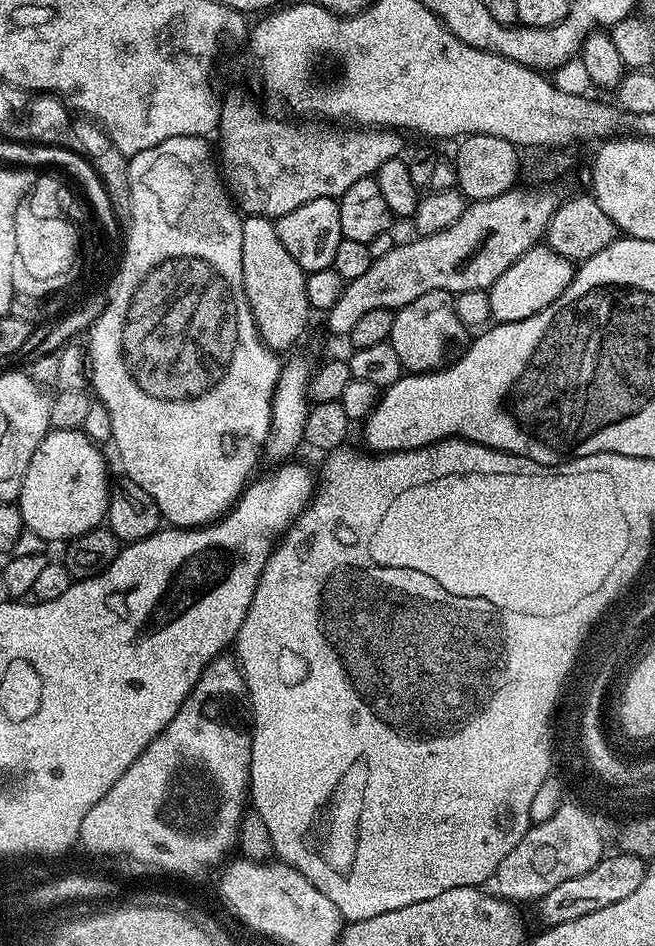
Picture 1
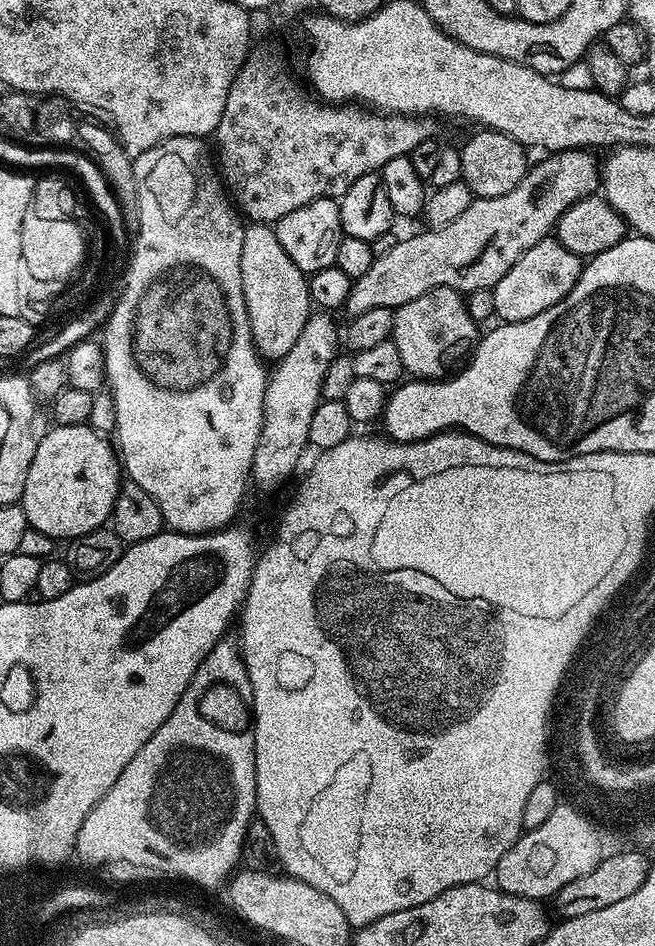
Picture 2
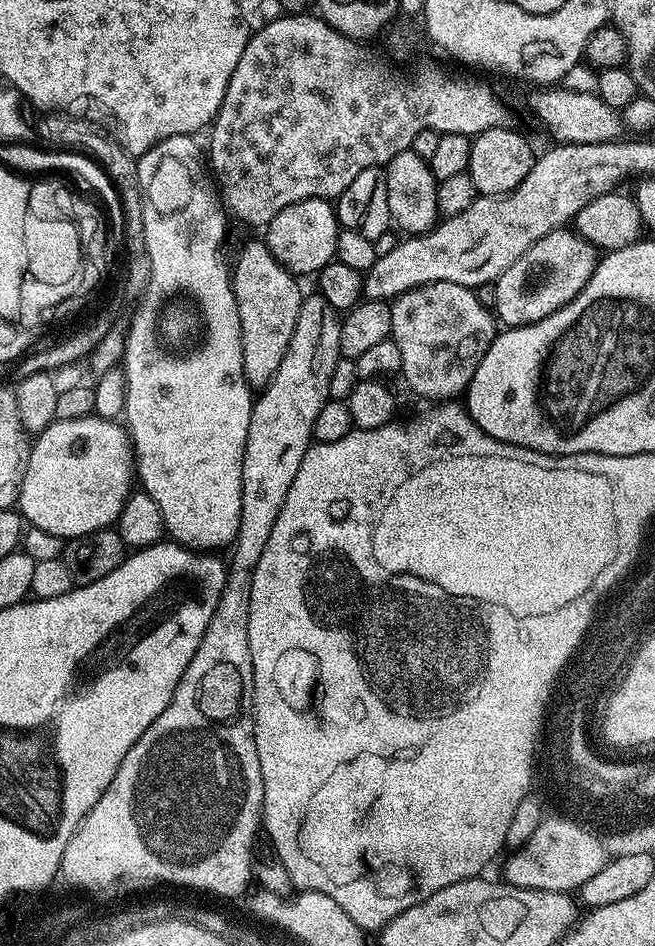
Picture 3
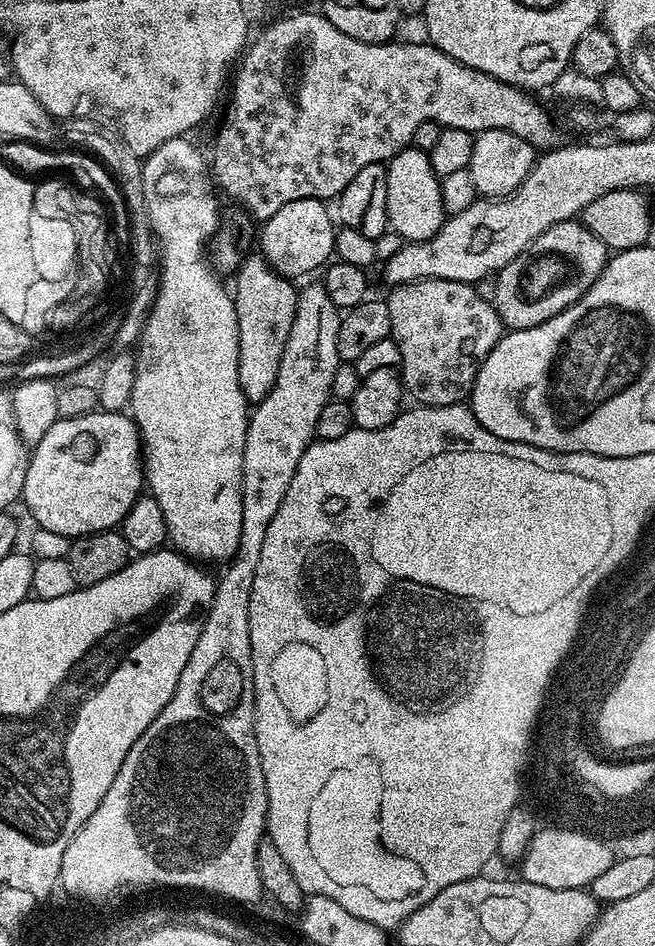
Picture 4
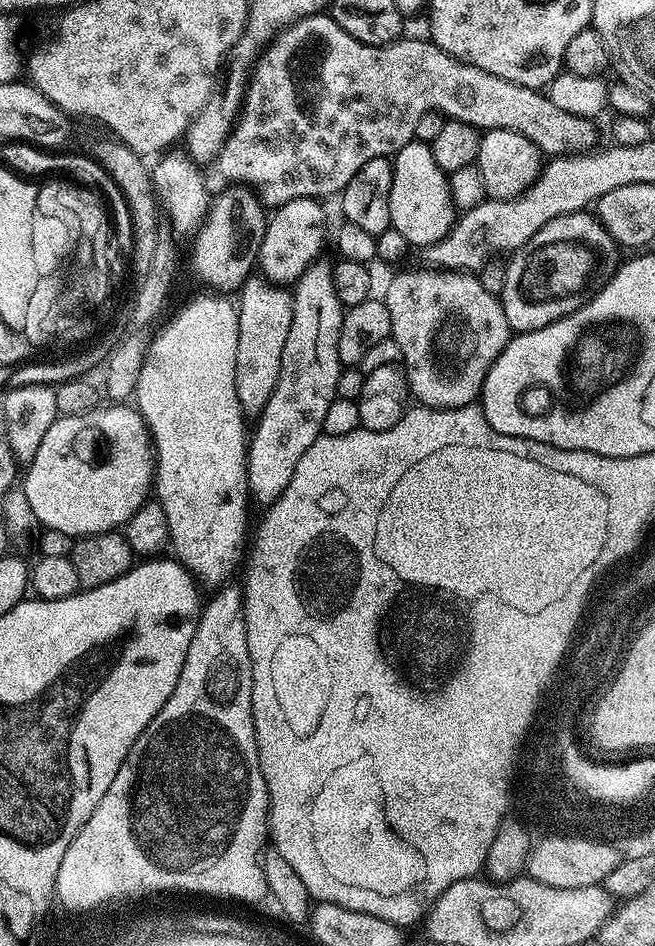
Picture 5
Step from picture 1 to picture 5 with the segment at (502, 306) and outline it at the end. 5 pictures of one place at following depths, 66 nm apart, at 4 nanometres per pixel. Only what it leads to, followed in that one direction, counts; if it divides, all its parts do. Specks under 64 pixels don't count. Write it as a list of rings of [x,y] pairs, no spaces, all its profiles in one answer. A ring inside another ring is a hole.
[[[591,211],[555,216],[534,238],[511,253],[504,273],[504,313],[513,333],[533,332],[578,310],[616,273],[622,252],[616,240]]]

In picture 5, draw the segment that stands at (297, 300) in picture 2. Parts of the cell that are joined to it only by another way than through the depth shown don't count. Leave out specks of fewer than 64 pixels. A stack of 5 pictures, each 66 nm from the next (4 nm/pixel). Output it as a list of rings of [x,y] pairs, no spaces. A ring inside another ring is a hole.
[[[253,274],[238,289],[238,358],[236,359],[236,397],[240,410],[248,418],[259,418],[282,370],[282,346],[290,334],[292,294],[287,287],[269,283]]]

